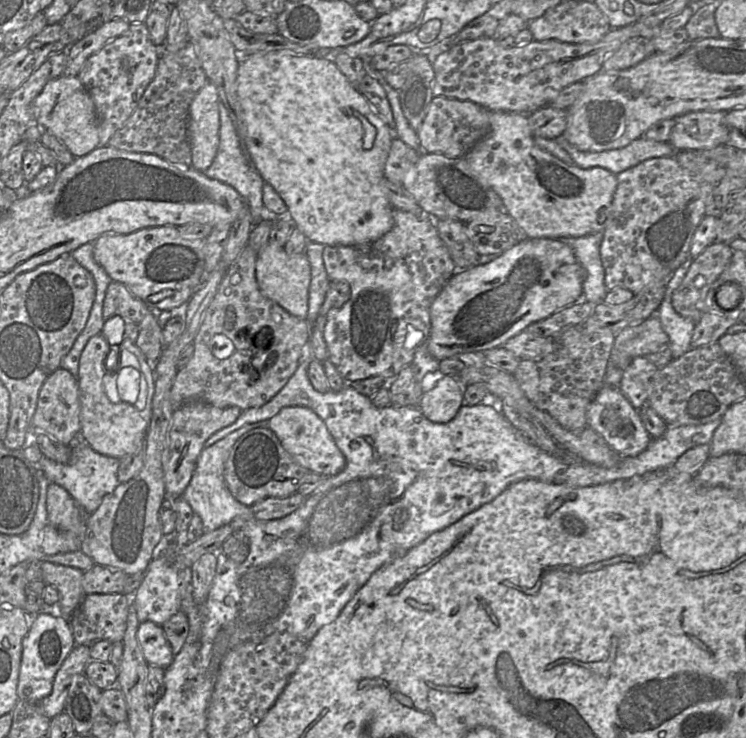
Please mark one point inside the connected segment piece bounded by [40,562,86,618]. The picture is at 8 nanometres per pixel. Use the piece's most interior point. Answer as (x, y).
(68, 580)

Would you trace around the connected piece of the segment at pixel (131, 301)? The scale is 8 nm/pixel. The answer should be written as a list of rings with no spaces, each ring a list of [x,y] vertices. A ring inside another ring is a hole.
[[[115,281],[109,284],[103,303],[105,320],[120,316],[138,325],[146,315],[153,312],[144,300],[136,297],[124,284]]]

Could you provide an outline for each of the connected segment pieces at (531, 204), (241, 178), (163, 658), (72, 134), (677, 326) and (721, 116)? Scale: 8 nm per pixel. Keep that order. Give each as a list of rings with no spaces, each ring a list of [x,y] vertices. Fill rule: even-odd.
[[[490,111],[489,133],[464,156],[470,170],[501,197],[504,209],[516,220],[527,238],[560,239],[603,232],[617,187],[617,176],[601,167],[583,169],[574,163],[565,163],[538,147],[527,115]]]
[[[219,101],[219,145],[216,156],[208,169],[202,173],[211,179],[219,180],[233,187],[245,200],[252,220],[256,223],[261,220],[265,206],[262,201],[264,181],[248,159],[235,125],[231,120],[224,104]]]
[[[151,621],[142,622],[137,638],[149,665],[167,669],[173,663],[175,655],[162,626]]]
[[[61,75],[50,80],[32,103],[38,126],[63,142],[71,154],[82,157],[99,146],[99,123],[94,102],[78,76]]]
[[[691,258],[687,259],[669,278],[664,298],[655,313],[660,320],[663,330],[669,336],[673,359],[681,357],[692,349],[691,340],[696,323],[678,314],[672,304],[673,293],[688,272],[691,261]]]
[[[694,111],[676,117],[669,143],[678,151],[704,151],[726,145],[728,128],[724,111]]]

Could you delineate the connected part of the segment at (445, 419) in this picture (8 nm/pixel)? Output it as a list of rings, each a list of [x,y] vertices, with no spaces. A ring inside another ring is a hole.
[[[442,376],[432,389],[423,394],[419,402],[419,408],[429,421],[445,424],[453,420],[464,405],[463,394],[463,386],[456,377]]]

